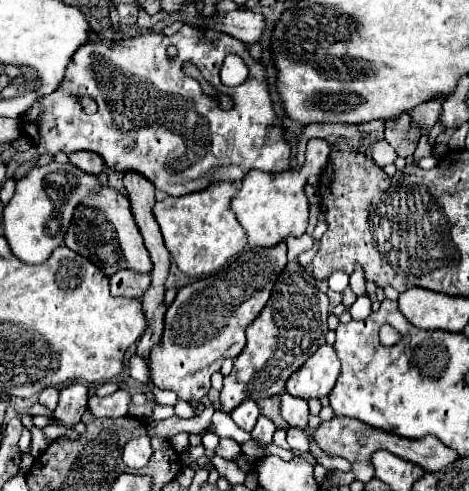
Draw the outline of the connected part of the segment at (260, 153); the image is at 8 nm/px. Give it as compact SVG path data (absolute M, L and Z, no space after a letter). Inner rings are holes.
M182 27L172 37L162 33L144 33L122 41L94 39L94 43L86 43L80 47L68 65L68 75L60 89L52 95L42 97L32 105L32 109L22 117L22 129L32 139L34 147L40 155L56 155L58 151L74 153L74 151L94 151L102 155L106 165L116 171L138 171L150 179L156 189L166 191L168 195L188 195L202 191L212 185L212 181L230 181L238 183L250 169L260 169L266 173L284 173L292 163L292 145L284 137L284 127L280 117L274 113L266 67L256 61L248 47L234 39L228 33L216 29L202 27ZM168 45L178 47L178 55L174 59L168 57ZM228 53L238 53L240 57L250 57L250 75L238 87L226 87L220 83L220 67ZM192 61L200 69L202 77L216 89L216 93L228 93L234 99L232 111L222 111L218 107L218 99L210 97L202 91L200 83L182 73L182 63ZM88 95L98 103L98 111L94 115L86 115L82 111L80 97Z

